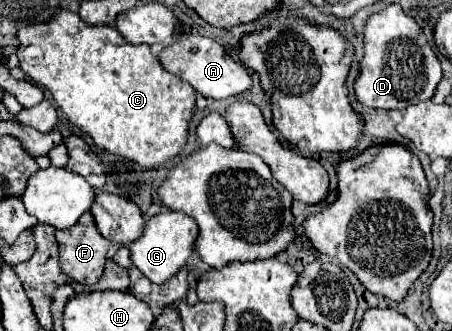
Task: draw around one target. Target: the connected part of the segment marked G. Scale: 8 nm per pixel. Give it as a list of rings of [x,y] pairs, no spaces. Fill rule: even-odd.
[[[163,211],[145,221],[145,231],[141,239],[135,239],[129,245],[133,265],[153,283],[165,283],[181,267],[185,267],[187,257],[193,253],[193,243],[197,239],[197,223],[183,211]]]

